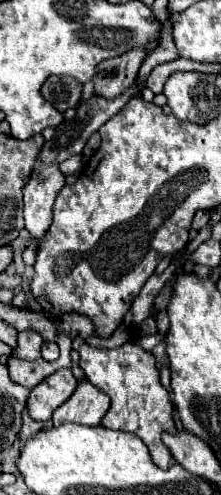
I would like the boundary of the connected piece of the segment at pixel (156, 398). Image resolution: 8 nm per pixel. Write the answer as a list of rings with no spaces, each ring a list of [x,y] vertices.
[[[80,335],[72,339],[72,349],[80,353],[80,367],[84,369],[86,379],[94,387],[104,391],[112,401],[110,411],[102,419],[102,425],[108,429],[120,429],[138,435],[150,449],[152,461],[160,469],[168,469],[172,463],[172,455],[160,441],[160,435],[164,431],[174,433],[176,427],[172,419],[172,401],[168,391],[160,383],[160,371],[156,367],[154,355],[150,351],[144,351],[136,341],[126,341],[116,349],[98,349],[88,345],[86,339]]]

